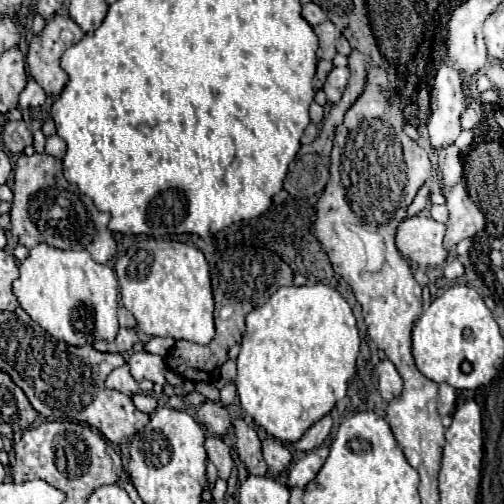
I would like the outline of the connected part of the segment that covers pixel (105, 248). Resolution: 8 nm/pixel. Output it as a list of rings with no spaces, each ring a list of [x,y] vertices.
[[[22,153],[18,157],[10,217],[10,231],[26,249],[32,249],[38,243],[46,243],[56,249],[86,249],[98,263],[108,263],[116,255],[116,239],[108,229],[110,215],[98,211],[90,197],[82,195],[78,187],[64,179],[62,161],[52,155],[34,153],[32,157],[26,157]]]

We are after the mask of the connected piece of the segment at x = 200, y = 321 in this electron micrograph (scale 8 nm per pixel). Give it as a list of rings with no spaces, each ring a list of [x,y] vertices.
[[[140,239],[122,255],[114,271],[118,275],[122,305],[136,317],[138,329],[150,337],[186,339],[208,345],[214,337],[214,299],[208,263],[200,249],[180,241]]]

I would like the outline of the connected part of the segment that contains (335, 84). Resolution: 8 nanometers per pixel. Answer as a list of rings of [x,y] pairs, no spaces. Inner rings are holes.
[[[334,67],[324,83],[324,91],[326,91],[326,99],[328,103],[338,103],[342,93],[344,93],[344,87],[348,83],[348,77],[350,77],[350,71],[348,67]]]

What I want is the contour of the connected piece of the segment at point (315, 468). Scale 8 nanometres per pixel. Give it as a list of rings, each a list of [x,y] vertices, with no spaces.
[[[324,443],[318,449],[308,451],[302,459],[294,461],[288,469],[288,485],[304,489],[316,477],[316,473],[322,469],[328,453],[330,453],[330,443]]]

